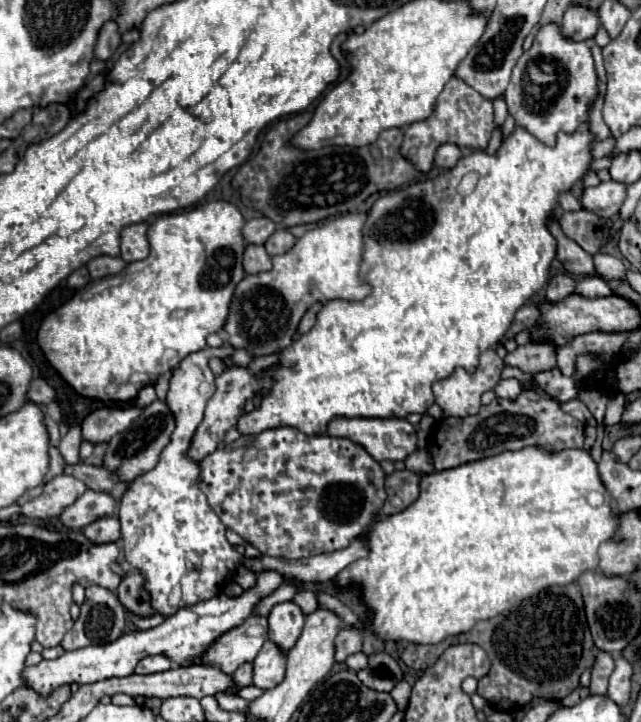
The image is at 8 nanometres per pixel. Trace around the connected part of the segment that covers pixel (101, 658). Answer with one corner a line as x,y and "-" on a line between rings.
262,570
256,574
256,584
244,594
230,598
226,594
218,594
212,600
198,602
188,608
180,608
176,614
166,618
160,626
152,630
134,630
128,634
122,634
116,642
102,644
102,646
86,646
72,652
64,652
60,658
54,660
42,660
36,666
26,668
26,686
34,688
36,692
42,692
42,696
48,696
54,688
62,684
90,684
114,676
128,676
134,672
136,662
150,654
162,654
170,658
172,662
178,662
178,666
190,666
190,664
202,664
202,658
206,650
214,644
218,636
224,632
240,626
258,606
258,602
266,596
270,596
274,590
278,590
284,584
284,574
276,570

